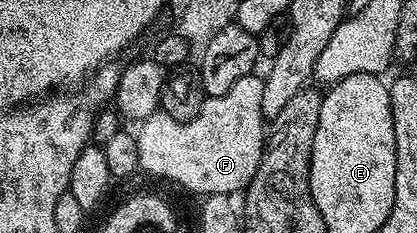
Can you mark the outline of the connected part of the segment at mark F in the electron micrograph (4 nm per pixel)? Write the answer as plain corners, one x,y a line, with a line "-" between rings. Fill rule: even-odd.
253,73
242,77
242,81
234,81
234,85
226,93
205,98
198,117
188,123
174,121
162,110
157,110
148,119
139,124
136,132
138,145
138,161
143,174
157,175
160,179
169,179
188,191
197,191
200,197
214,194
235,196
235,191
243,192
248,183
258,173
258,165
264,156
266,146
266,116
262,113
263,78

